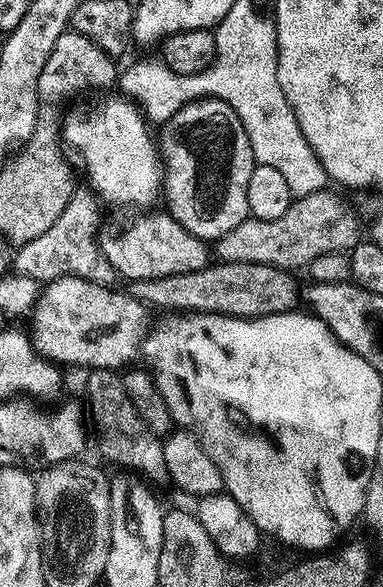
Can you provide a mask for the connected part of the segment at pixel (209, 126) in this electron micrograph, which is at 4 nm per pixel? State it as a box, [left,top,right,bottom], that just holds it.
[159,98,256,242]

